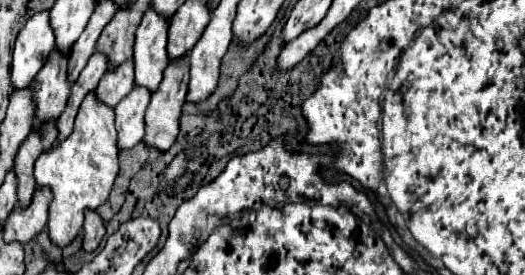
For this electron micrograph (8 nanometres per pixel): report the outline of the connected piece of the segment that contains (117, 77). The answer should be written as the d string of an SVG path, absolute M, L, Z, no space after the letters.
M133 61L121 63L117 69L107 71L99 81L95 95L101 103L115 107L123 97L127 97L133 89Z

